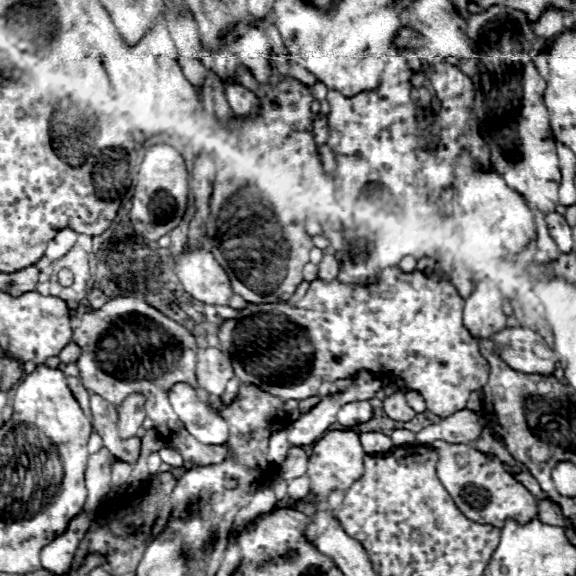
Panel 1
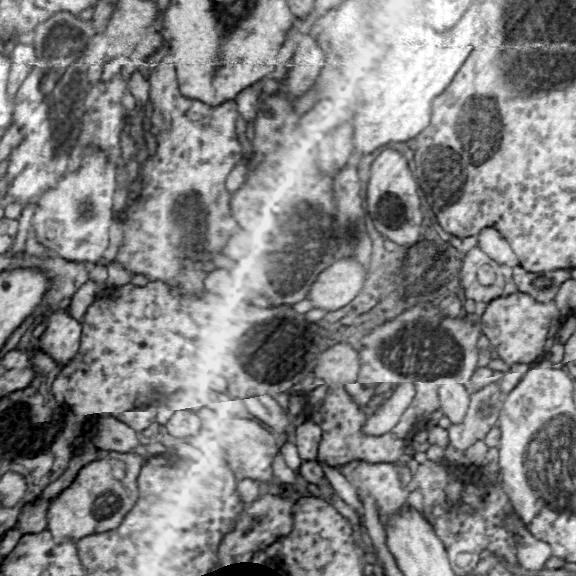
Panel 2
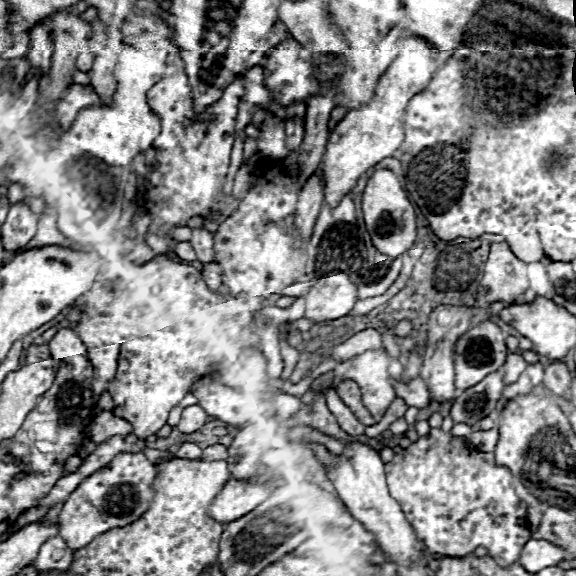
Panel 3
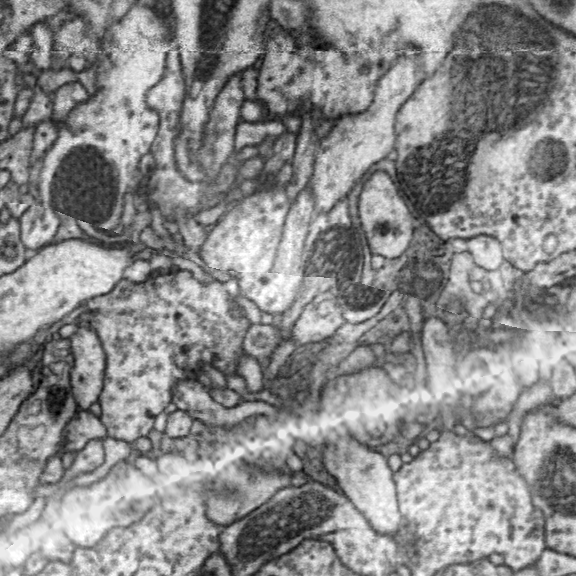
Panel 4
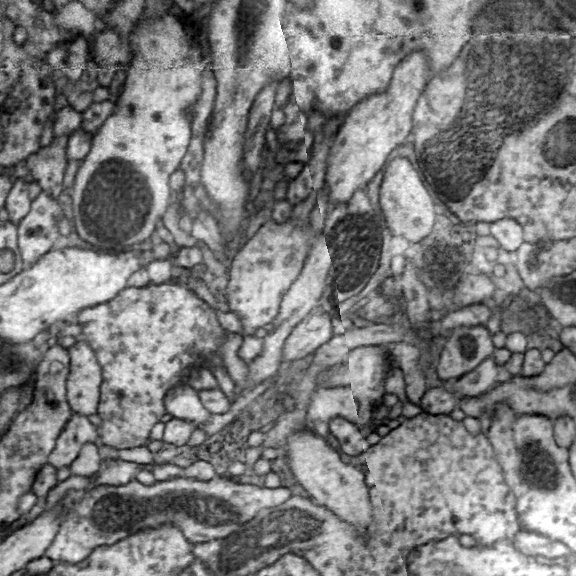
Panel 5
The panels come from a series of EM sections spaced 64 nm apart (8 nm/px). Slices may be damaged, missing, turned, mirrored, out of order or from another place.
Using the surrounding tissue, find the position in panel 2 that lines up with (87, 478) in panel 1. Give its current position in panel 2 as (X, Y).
(500, 471)

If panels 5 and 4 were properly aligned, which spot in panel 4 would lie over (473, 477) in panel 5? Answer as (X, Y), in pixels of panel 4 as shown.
(504, 495)

